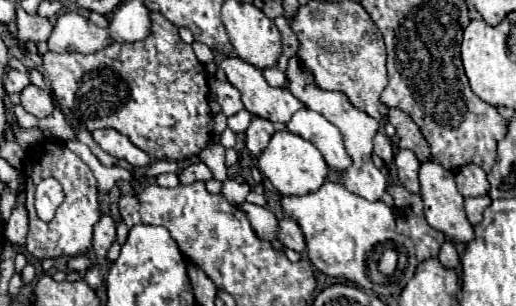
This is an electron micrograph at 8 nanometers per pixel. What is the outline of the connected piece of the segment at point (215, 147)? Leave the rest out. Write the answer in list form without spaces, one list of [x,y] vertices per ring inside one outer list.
[[[213,142],[207,148],[201,150],[199,154],[201,162],[207,164],[213,170],[213,178],[217,180],[227,180],[227,166],[225,166],[225,148],[221,146],[221,142]]]

